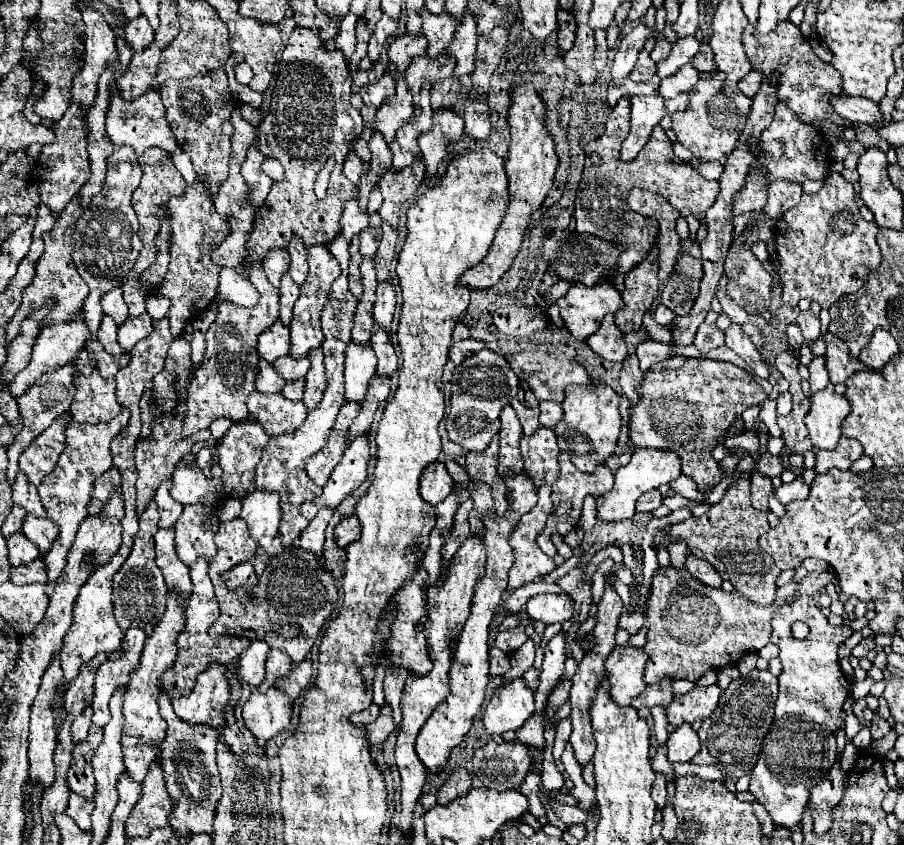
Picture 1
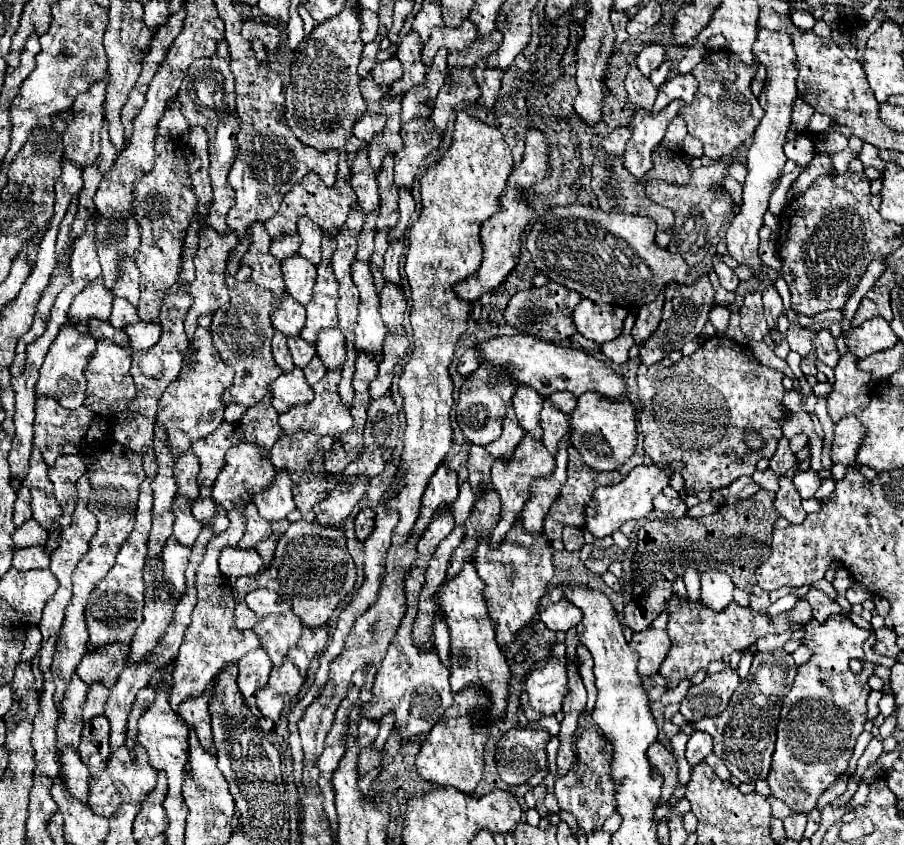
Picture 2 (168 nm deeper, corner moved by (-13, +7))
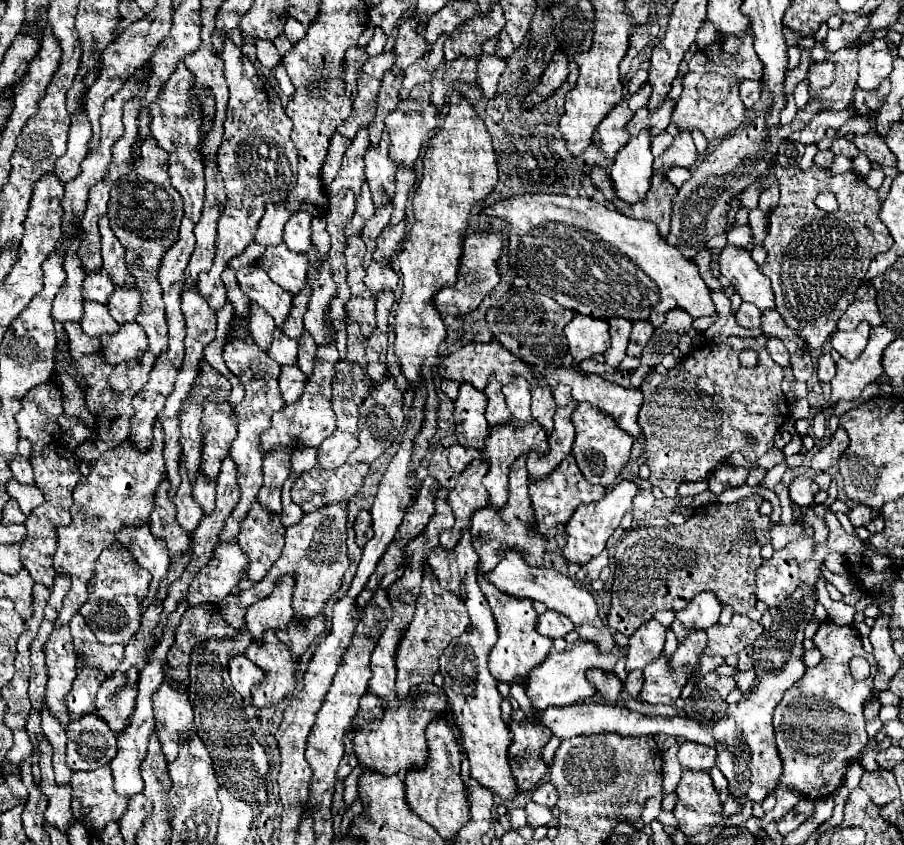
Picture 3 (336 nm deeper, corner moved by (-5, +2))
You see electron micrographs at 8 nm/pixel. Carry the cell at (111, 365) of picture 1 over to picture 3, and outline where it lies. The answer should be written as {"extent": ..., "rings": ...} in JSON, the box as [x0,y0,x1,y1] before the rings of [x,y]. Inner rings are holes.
{"extent":[80,302,120,336],"rings":[[[84,302],[84,316],[80,320],[80,326],[90,336],[102,336],[102,334],[114,334],[120,326],[110,316],[108,306],[100,302]]]}

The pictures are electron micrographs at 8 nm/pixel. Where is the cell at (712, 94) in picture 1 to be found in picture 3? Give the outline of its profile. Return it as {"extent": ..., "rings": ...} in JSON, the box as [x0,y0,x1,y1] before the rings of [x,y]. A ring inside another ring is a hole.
{"extent":[672,30,762,144],"rings":[[[748,30],[744,32],[744,38],[720,38],[718,42],[694,52],[688,68],[690,72],[682,82],[684,90],[676,106],[678,114],[674,110],[672,120],[678,124],[680,130],[702,130],[706,140],[710,144],[716,144],[744,124],[746,108],[738,96],[740,82],[744,78],[760,78],[762,74],[760,58],[752,50],[752,38],[748,38]]]}

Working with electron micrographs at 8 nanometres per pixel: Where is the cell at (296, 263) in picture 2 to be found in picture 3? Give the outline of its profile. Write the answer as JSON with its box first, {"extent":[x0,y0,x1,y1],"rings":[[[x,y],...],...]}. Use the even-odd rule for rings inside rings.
{"extent":[258,242,308,296],"rings":[[[284,242],[280,246],[268,246],[262,258],[258,260],[258,266],[266,270],[266,274],[274,284],[288,290],[292,296],[296,296],[306,284],[308,272],[306,254],[296,254],[288,250]]]}

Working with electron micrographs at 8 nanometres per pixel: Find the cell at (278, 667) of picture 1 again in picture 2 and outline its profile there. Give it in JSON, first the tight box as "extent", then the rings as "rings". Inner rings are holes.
{"extent":[244,589,302,667],"rings":[[[254,589],[244,599],[250,609],[258,613],[266,613],[266,619],[254,627],[262,647],[268,651],[274,667],[282,665],[288,649],[296,645],[302,633],[302,625],[298,617],[290,611],[288,601],[284,601],[278,593],[270,589]]]}

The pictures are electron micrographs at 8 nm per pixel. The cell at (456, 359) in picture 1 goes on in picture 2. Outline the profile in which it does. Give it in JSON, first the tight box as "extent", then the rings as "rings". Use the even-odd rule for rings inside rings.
{"extent":[458,347,480,377],"rings":[[[470,347],[470,349],[466,349],[464,355],[460,357],[458,373],[460,373],[462,377],[468,377],[478,365],[480,365],[480,349],[478,349],[478,347]]]}

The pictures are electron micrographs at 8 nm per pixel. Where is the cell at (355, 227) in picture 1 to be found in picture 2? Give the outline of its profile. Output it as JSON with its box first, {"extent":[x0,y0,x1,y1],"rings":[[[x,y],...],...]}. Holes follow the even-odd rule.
{"extent":[350,151,380,215],"rings":[[[358,151],[356,161],[352,163],[352,179],[350,185],[358,195],[358,205],[360,209],[364,209],[364,215],[376,211],[380,207],[380,195],[378,195],[378,181],[376,181],[376,173],[368,163],[368,155],[366,151]]]}

